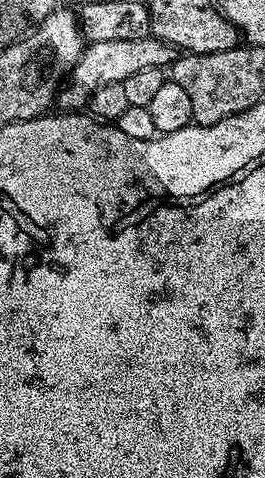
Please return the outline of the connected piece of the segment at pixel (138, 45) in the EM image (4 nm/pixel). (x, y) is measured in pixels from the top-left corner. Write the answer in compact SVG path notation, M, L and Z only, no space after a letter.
M142 38L141 40L101 40L87 42L84 45L77 64L67 75L57 91L57 106L63 112L79 112L86 107L89 96L105 84L123 82L125 76L133 76L141 68L167 68L175 61L177 51L168 42L160 38Z

